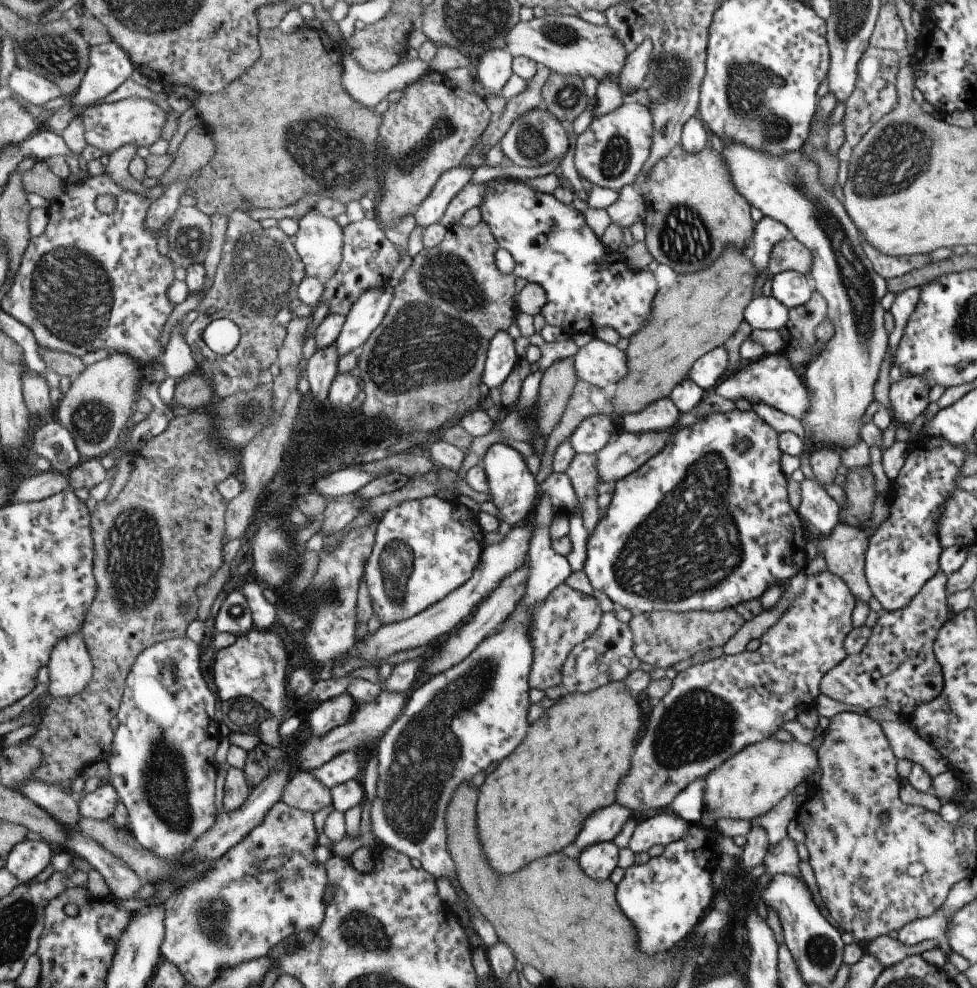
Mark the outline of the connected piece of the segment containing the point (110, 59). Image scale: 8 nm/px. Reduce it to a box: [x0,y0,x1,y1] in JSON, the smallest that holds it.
[72,39,136,107]

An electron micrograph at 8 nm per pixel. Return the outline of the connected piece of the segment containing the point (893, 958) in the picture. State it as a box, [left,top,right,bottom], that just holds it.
[862,935,936,968]

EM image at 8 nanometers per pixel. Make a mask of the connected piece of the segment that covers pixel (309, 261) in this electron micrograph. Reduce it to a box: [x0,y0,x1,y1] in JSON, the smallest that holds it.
[296,209,343,283]

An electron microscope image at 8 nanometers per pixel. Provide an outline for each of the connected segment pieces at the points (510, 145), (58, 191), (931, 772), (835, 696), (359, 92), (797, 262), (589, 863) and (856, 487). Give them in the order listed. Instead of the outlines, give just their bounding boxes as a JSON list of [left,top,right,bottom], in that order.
[[501,107,569,166],[24,161,65,202],[877,720,954,779],[818,570,950,717],[344,54,431,109],[768,236,812,274],[577,841,621,880],[838,465,876,529]]

